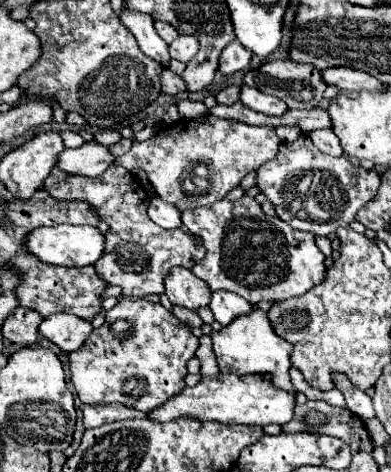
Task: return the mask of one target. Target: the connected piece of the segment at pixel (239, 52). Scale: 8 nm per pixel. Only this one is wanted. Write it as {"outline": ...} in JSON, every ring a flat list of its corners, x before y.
{"outline":[[233,40,231,44,227,44,219,56,219,72,229,76,235,72,241,72,249,66,251,60,251,50,245,50,245,46,241,46,237,40]]}

